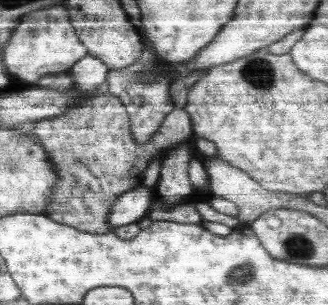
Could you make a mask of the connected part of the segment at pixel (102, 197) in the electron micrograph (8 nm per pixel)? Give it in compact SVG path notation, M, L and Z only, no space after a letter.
M193 70L174 81L173 101L177 101L177 109L168 115L151 141L143 145L133 141L127 107L119 98L106 92L82 99L82 103L67 108L63 114L37 120L27 126L29 133L47 151L47 157L57 173L57 184L53 184L53 192L45 204L45 215L53 218L53 221L87 233L113 232L123 240L133 239L141 230L138 222L111 227L109 212L116 199L143 184L144 171L152 158L159 155L163 159L169 148L189 139L192 119L183 108L187 105L187 92L205 72Z

